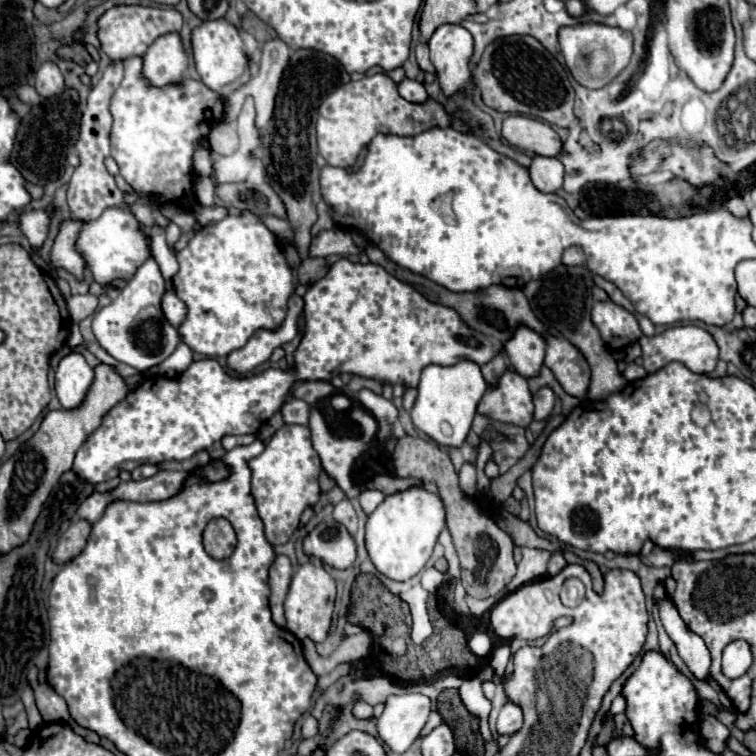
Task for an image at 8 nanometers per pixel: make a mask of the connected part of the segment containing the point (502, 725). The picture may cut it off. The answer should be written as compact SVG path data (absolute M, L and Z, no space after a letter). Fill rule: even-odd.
M508 701L498 715L498 733L500 735L504 735L504 733L512 735L520 727L522 727L522 709L516 703Z

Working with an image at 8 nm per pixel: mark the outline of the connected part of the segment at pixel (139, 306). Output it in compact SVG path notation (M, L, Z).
M148 257L148 261L144 261L138 267L128 285L122 291L118 291L114 301L96 313L92 323L96 341L116 361L132 365L138 371L146 371L152 365L160 365L176 349L180 341L176 329L164 319L162 311L156 311L160 309L162 295L164 295L164 277L160 273L156 259Z

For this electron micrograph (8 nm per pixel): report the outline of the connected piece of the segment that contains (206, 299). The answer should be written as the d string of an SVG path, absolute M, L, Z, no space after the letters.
M252 211L226 215L214 225L202 227L190 243L178 251L178 273L172 277L176 295L188 305L188 319L180 327L184 343L196 353L208 357L224 357L234 349L244 347L256 329L276 329L286 317L286 301L294 291L294 275L286 263L284 251L276 235L262 223L262 217Z

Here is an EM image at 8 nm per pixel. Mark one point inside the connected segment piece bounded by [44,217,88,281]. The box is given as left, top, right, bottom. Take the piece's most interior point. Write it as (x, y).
(64, 254)

